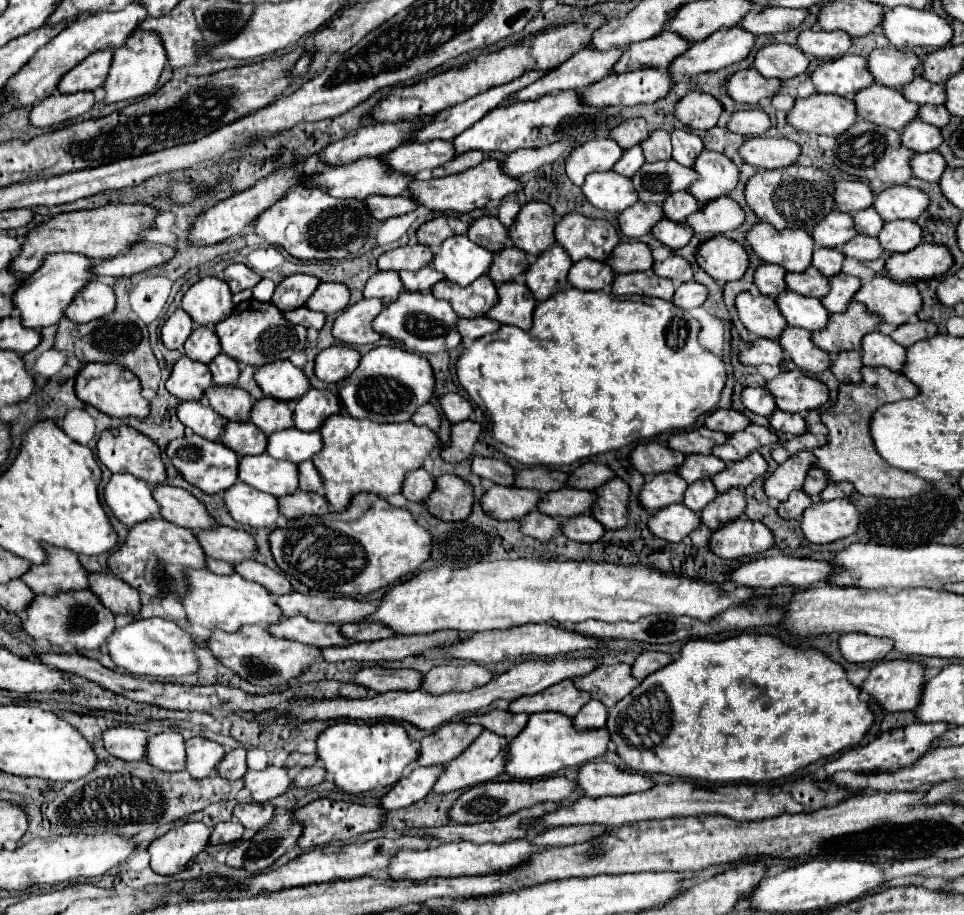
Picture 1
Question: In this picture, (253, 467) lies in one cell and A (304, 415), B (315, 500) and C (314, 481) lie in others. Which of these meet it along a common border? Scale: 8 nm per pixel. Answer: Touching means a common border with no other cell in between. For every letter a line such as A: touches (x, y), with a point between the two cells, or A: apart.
A: apart
B: touches (288, 494)
C: touches (297, 476)

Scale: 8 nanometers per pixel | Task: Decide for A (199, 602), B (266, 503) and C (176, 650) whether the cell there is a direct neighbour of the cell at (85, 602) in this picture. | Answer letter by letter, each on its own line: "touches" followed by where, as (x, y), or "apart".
A: apart
B: apart
C: touches (108, 636)

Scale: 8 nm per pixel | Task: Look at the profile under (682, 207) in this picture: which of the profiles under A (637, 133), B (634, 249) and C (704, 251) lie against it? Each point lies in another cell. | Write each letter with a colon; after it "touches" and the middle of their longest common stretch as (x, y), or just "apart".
A: apart
B: apart
C: apart

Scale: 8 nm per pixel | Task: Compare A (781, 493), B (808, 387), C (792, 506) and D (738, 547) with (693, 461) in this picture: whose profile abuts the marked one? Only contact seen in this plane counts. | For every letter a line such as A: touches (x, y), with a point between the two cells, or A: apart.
A: apart
B: apart
C: apart
D: apart

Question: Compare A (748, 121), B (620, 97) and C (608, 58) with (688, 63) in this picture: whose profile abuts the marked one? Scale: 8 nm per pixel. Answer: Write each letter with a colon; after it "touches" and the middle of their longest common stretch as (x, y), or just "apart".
A: apart
B: touches (669, 73)
C: apart

